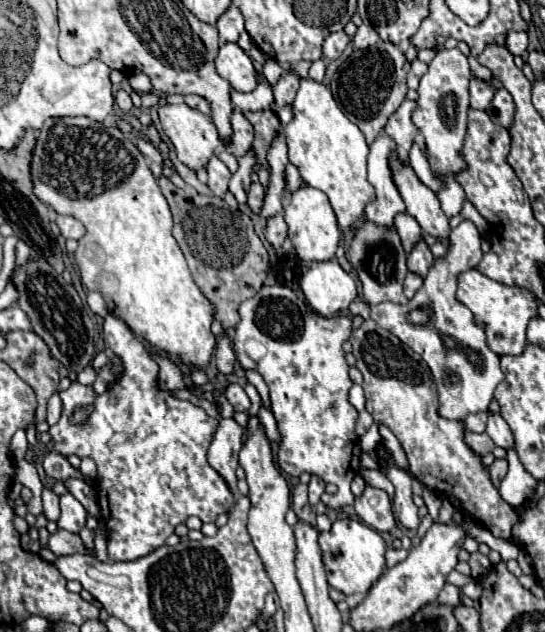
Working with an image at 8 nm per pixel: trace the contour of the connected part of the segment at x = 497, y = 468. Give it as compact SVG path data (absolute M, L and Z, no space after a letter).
M497 459L497 461L491 465L491 469L489 469L491 483L493 483L495 487L499 487L499 483L501 483L503 477L505 477L505 473L507 473L507 461L505 461L505 459Z

